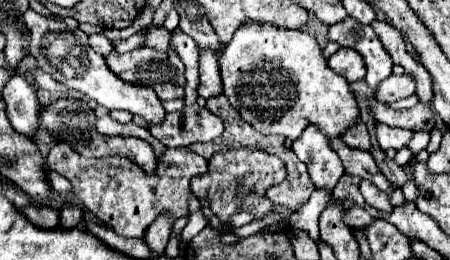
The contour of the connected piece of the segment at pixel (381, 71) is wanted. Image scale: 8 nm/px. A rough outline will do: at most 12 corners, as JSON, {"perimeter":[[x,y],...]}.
{"perimeter":[[335,23],[329,41],[361,53],[371,89],[391,75],[393,61],[371,25]]}

